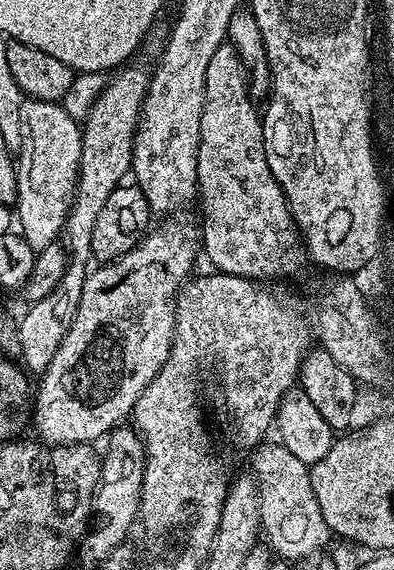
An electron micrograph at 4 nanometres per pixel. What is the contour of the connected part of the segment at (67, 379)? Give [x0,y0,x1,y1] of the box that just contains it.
[32,216,200,446]

